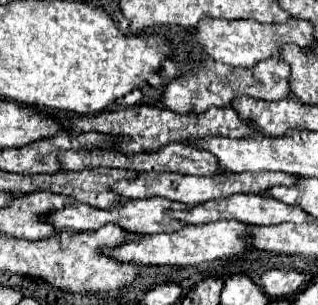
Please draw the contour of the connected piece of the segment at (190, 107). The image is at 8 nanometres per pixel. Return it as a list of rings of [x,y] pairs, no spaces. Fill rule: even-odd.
[[[268,58],[256,64],[254,68],[234,68],[228,64],[218,64],[214,60],[206,60],[196,74],[184,74],[172,80],[162,96],[162,106],[170,108],[178,114],[186,112],[206,112],[208,108],[226,108],[238,96],[250,96],[258,100],[284,100],[292,96],[290,90],[290,64],[280,58]]]

